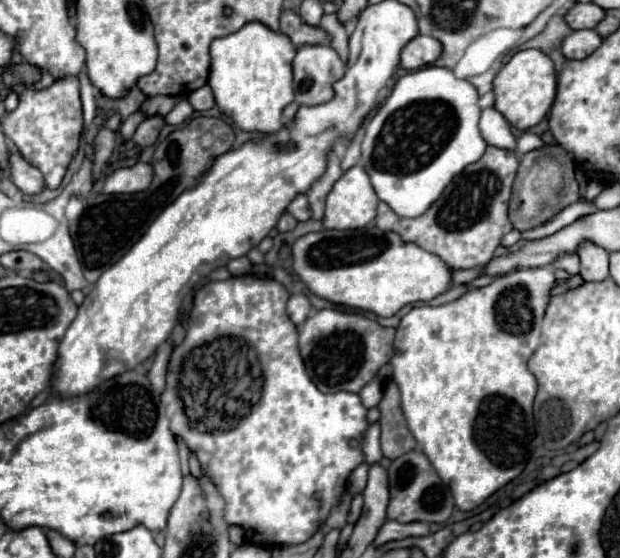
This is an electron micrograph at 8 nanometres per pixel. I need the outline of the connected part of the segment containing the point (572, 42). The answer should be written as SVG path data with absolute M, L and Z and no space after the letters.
M575 30L563 40L561 52L569 60L583 60L593 54L593 50L601 46L601 42L603 38L595 30Z

